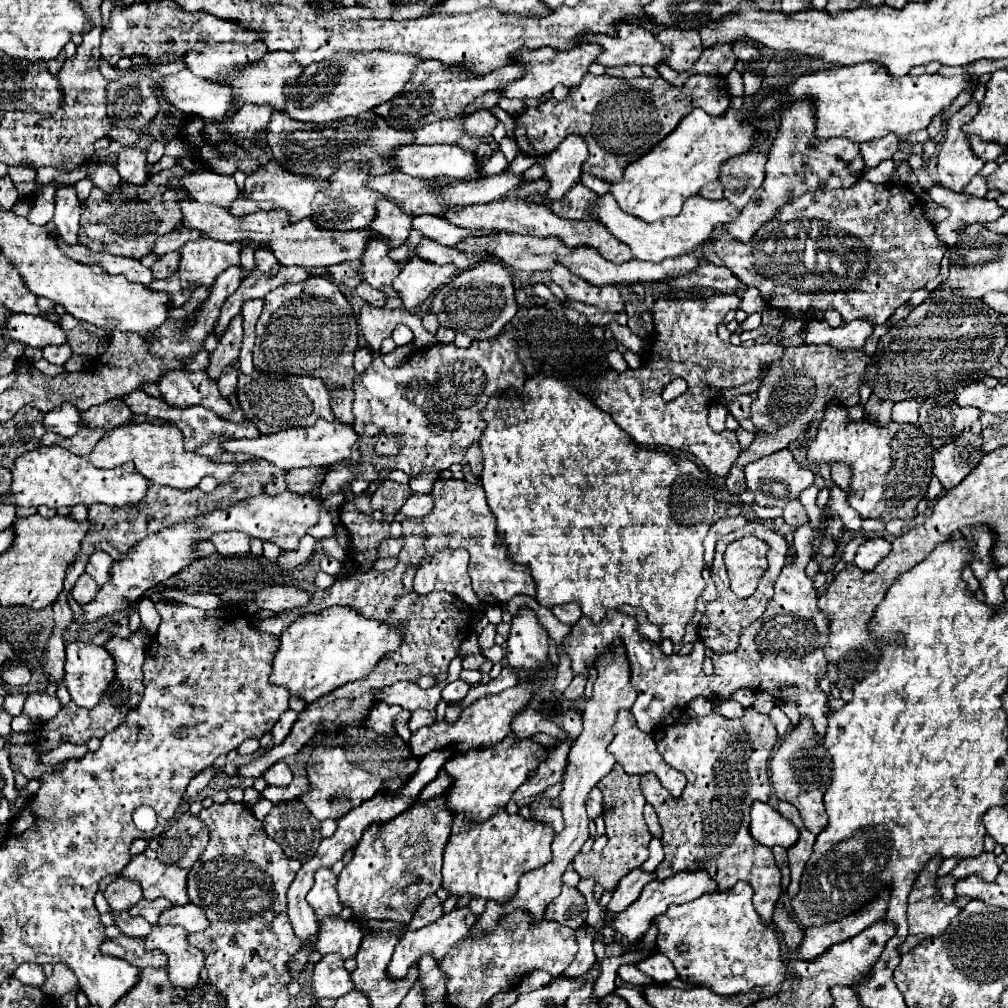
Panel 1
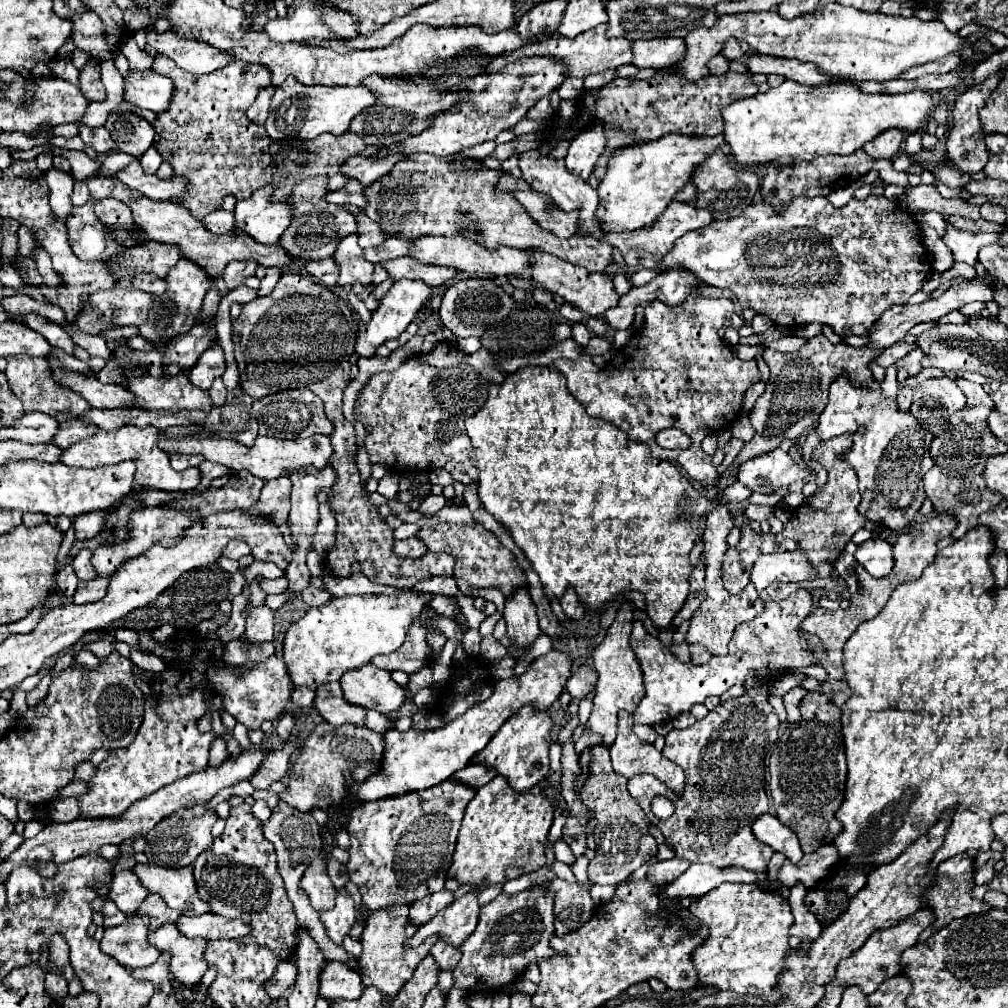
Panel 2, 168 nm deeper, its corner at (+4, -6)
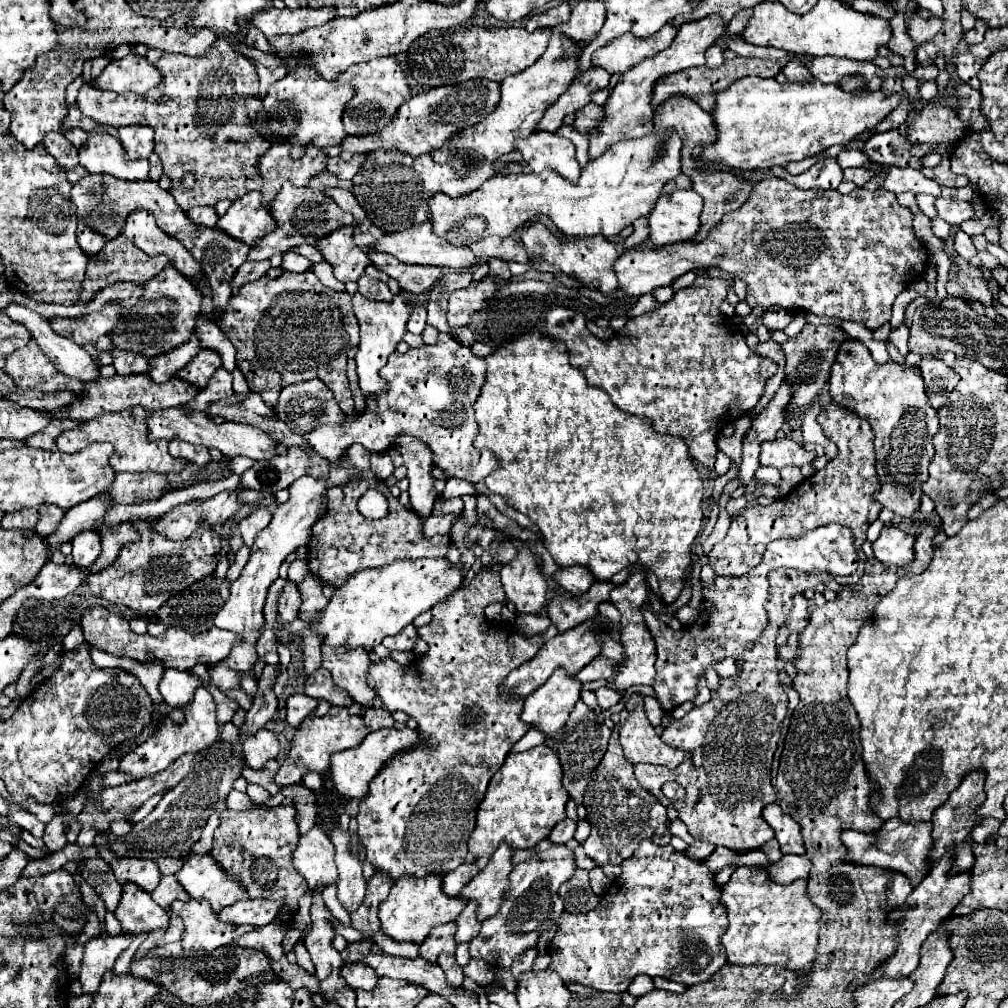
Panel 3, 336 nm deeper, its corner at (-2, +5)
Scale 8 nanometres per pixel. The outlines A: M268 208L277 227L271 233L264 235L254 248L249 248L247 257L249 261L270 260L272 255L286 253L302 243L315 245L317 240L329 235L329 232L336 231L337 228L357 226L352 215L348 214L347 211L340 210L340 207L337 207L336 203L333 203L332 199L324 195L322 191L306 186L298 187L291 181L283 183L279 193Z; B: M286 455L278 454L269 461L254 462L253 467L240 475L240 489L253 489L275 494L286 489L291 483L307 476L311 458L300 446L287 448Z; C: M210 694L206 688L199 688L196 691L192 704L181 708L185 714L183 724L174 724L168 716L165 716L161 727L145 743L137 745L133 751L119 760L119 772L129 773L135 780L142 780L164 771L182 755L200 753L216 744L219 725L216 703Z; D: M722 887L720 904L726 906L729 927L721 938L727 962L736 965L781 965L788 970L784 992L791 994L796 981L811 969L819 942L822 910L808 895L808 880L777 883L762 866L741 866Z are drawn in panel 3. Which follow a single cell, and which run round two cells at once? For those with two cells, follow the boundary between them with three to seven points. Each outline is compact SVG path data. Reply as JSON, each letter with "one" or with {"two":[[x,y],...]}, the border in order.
{"A":"one","B":"one","C":"one","D":"one"}

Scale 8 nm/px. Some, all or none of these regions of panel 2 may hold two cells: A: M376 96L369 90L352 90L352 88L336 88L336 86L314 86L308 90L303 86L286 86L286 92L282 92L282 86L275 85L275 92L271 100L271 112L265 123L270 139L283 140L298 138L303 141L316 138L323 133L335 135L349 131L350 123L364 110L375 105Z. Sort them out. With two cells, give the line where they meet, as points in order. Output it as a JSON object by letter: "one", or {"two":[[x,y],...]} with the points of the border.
{"A":"one"}

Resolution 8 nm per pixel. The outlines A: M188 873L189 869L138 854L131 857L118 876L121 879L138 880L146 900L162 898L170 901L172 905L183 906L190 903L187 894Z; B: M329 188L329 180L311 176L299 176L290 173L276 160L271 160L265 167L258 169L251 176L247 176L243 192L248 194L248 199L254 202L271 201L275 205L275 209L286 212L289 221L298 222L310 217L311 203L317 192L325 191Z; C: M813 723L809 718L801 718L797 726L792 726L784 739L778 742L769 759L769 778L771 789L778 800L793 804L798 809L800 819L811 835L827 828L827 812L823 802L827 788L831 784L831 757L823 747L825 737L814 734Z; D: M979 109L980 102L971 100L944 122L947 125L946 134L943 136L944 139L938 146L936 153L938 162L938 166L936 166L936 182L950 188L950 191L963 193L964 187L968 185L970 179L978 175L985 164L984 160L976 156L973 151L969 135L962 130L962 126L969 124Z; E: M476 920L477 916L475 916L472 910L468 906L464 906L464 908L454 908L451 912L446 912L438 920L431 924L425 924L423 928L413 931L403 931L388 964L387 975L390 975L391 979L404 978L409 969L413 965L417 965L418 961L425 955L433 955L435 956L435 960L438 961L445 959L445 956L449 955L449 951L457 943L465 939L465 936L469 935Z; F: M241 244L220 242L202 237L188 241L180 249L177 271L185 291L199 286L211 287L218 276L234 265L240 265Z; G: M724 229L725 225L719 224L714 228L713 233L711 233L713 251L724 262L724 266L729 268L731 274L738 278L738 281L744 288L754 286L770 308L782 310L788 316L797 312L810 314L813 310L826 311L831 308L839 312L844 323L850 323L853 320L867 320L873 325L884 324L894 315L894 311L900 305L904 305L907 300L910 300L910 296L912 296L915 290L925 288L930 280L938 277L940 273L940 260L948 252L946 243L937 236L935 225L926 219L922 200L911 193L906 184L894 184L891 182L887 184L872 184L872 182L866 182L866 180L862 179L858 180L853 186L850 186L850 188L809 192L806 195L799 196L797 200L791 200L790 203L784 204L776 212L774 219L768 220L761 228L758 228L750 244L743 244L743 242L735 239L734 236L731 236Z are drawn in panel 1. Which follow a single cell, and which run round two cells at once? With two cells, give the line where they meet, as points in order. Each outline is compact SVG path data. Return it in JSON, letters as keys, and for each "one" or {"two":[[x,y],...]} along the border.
{"A":"one","B":"one","C":"one","D":"one","E":"one","F":"one","G":"one"}

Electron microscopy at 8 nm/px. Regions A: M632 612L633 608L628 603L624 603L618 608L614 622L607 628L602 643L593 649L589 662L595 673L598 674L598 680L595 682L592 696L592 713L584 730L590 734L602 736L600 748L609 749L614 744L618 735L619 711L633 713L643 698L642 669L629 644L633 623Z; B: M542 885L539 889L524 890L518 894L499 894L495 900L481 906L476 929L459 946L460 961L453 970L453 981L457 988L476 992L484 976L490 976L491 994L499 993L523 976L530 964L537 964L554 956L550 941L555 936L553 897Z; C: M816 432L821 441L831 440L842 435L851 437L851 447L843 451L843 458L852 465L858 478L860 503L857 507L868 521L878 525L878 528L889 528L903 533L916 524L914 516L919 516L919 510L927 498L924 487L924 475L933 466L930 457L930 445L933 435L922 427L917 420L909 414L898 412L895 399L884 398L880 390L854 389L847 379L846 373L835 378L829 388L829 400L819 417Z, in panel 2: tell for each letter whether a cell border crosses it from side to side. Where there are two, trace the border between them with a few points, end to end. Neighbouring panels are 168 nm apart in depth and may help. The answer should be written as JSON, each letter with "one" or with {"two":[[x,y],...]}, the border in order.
{"A":"one","B":"one","C":"one"}

